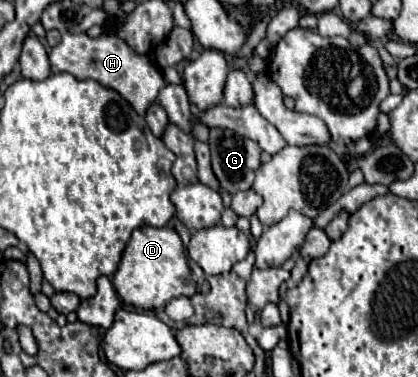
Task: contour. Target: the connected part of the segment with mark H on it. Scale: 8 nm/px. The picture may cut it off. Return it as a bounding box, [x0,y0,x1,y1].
[49,32,167,116]

